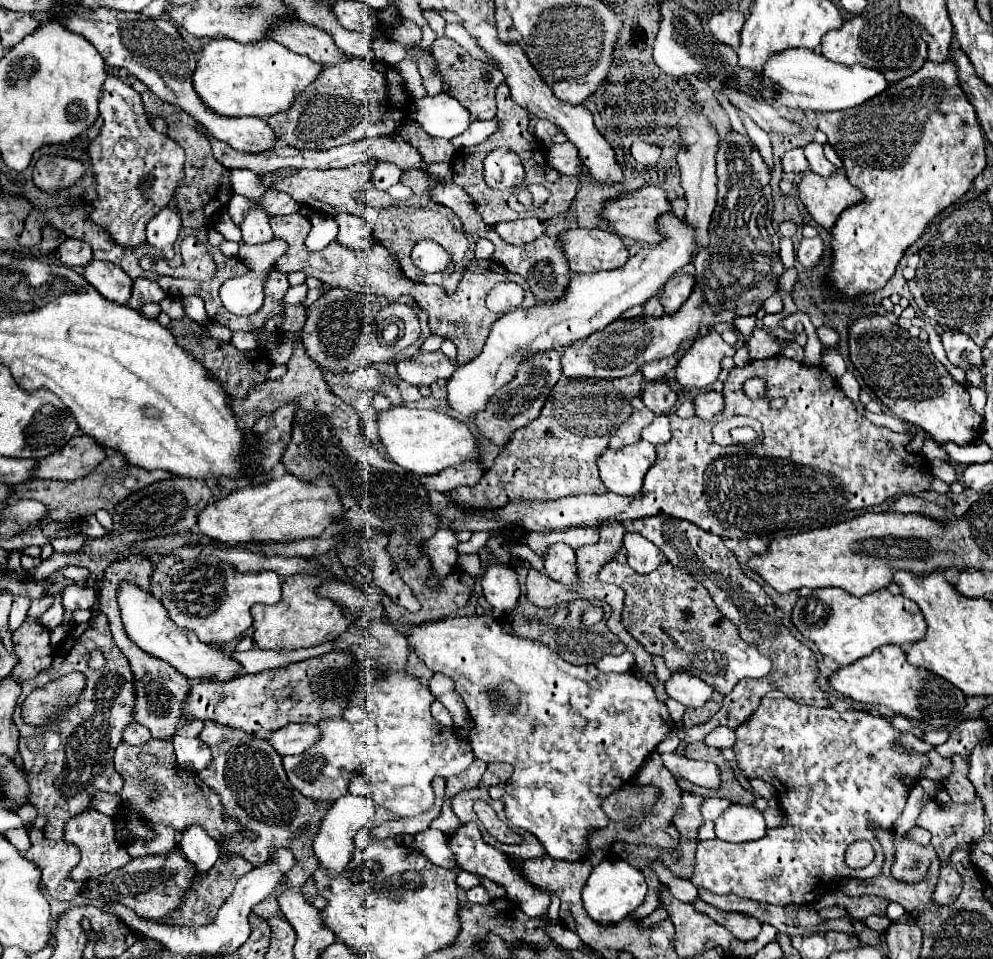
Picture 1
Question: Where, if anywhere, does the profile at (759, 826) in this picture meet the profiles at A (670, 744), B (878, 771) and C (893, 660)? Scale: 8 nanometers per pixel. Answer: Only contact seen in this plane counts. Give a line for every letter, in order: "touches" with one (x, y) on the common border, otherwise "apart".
A: apart
B: touches (742, 842)
C: apart

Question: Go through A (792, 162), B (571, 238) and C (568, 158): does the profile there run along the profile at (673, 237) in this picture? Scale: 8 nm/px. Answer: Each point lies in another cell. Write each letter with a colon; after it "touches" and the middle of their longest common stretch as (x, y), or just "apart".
A: apart
B: touches (601, 270)
C: apart

